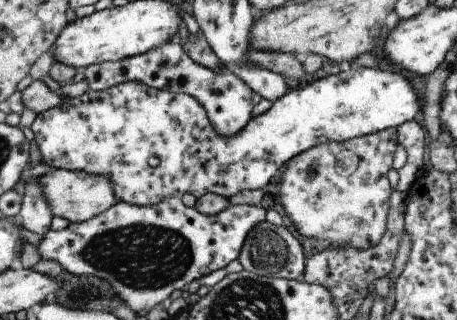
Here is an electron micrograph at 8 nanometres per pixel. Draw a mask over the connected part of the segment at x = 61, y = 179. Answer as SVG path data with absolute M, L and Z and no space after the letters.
M50 168L46 174L36 178L53 216L66 218L71 223L81 223L108 210L118 202L109 177L93 175L84 171Z

